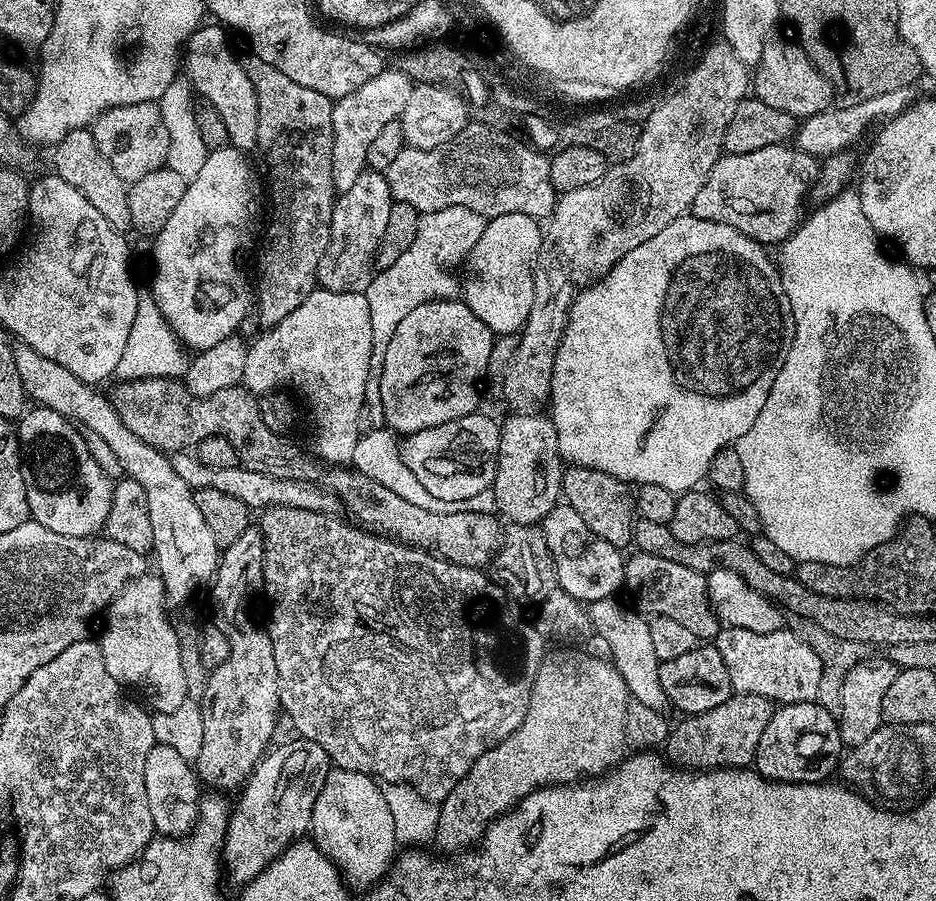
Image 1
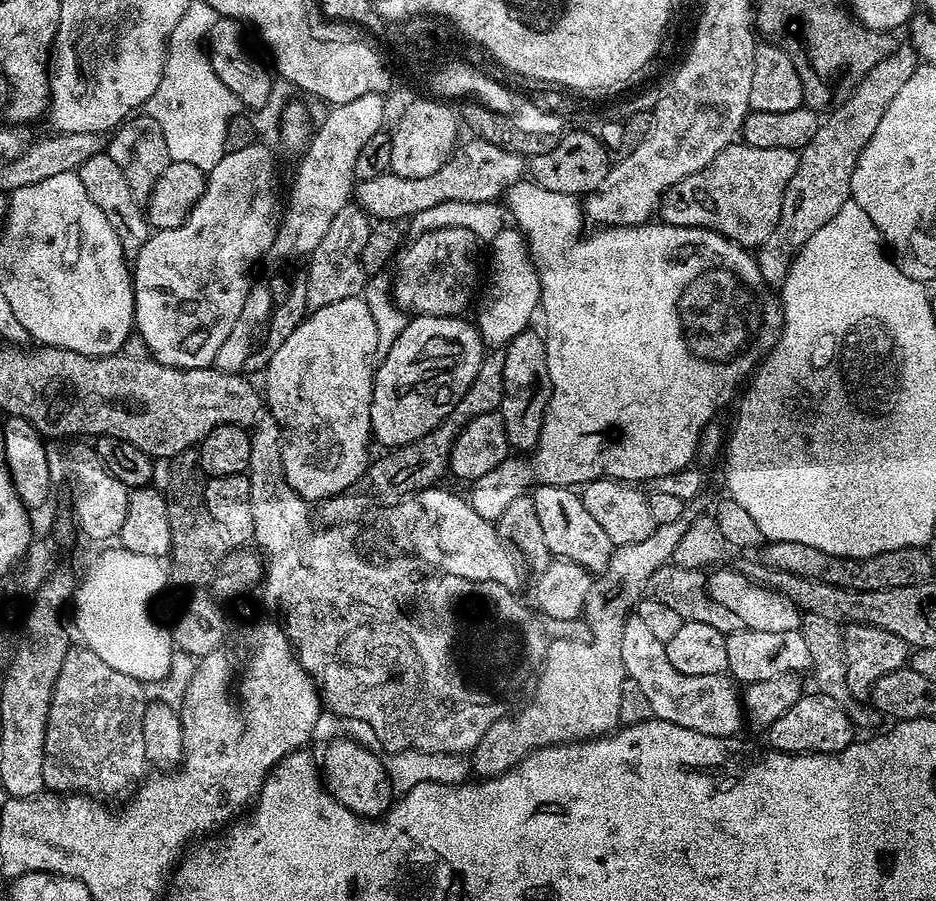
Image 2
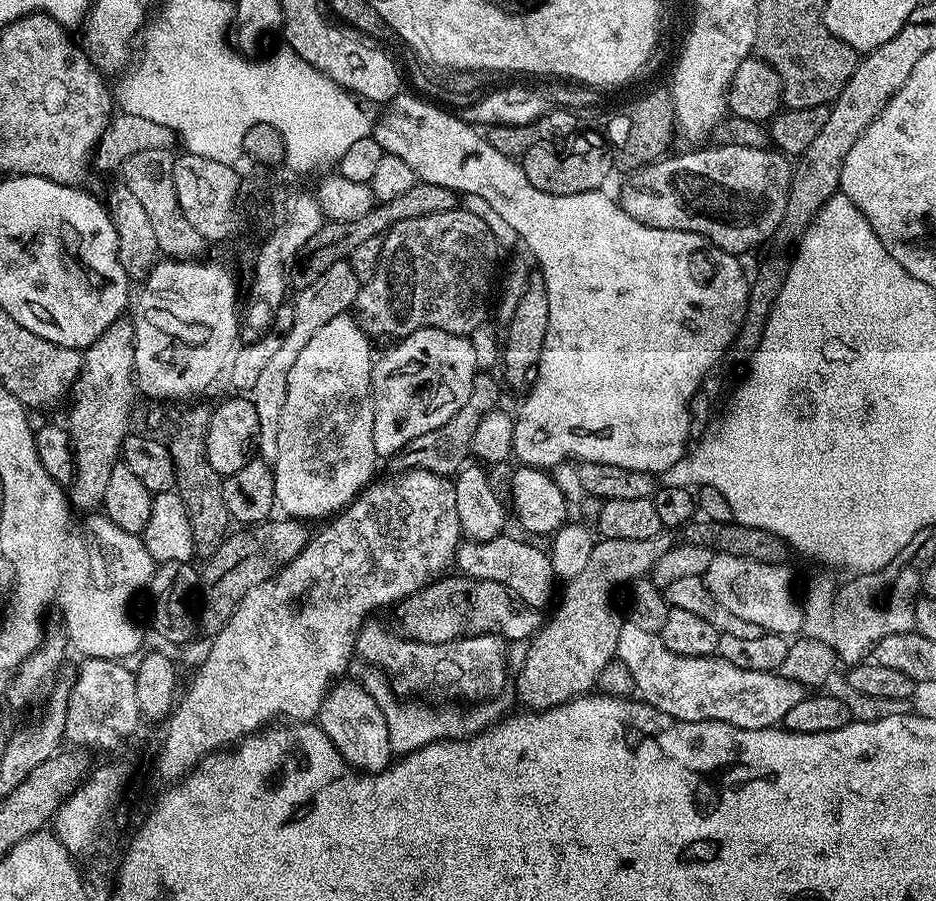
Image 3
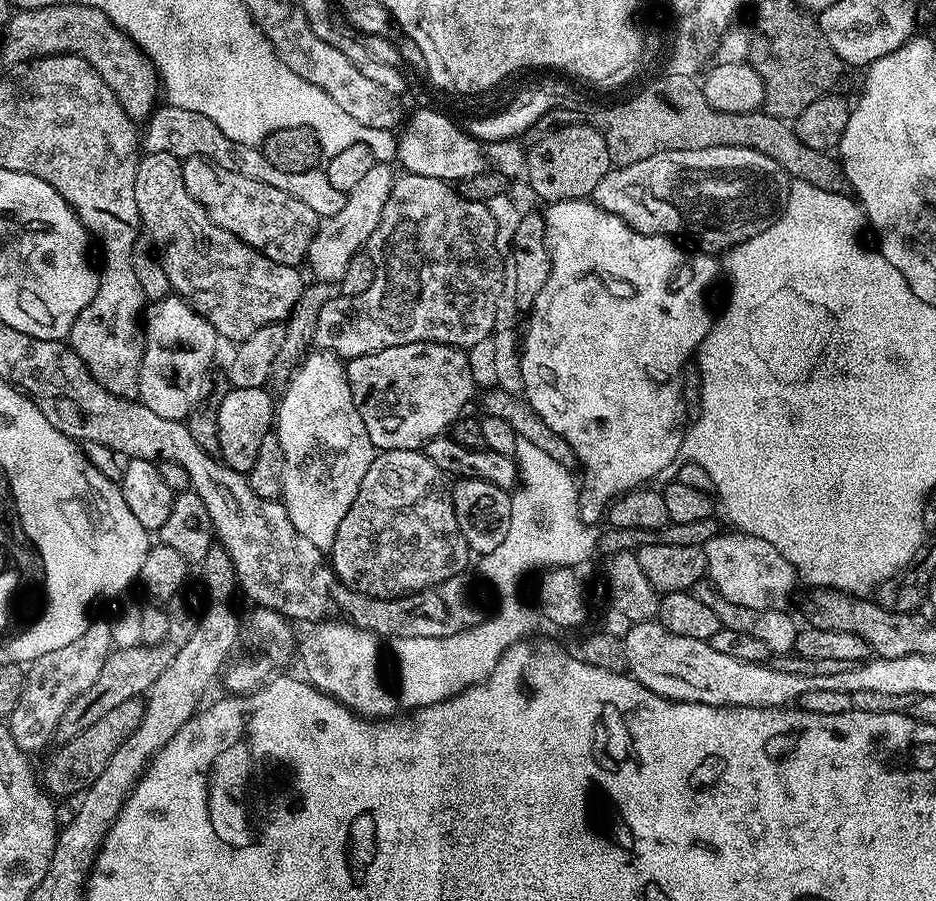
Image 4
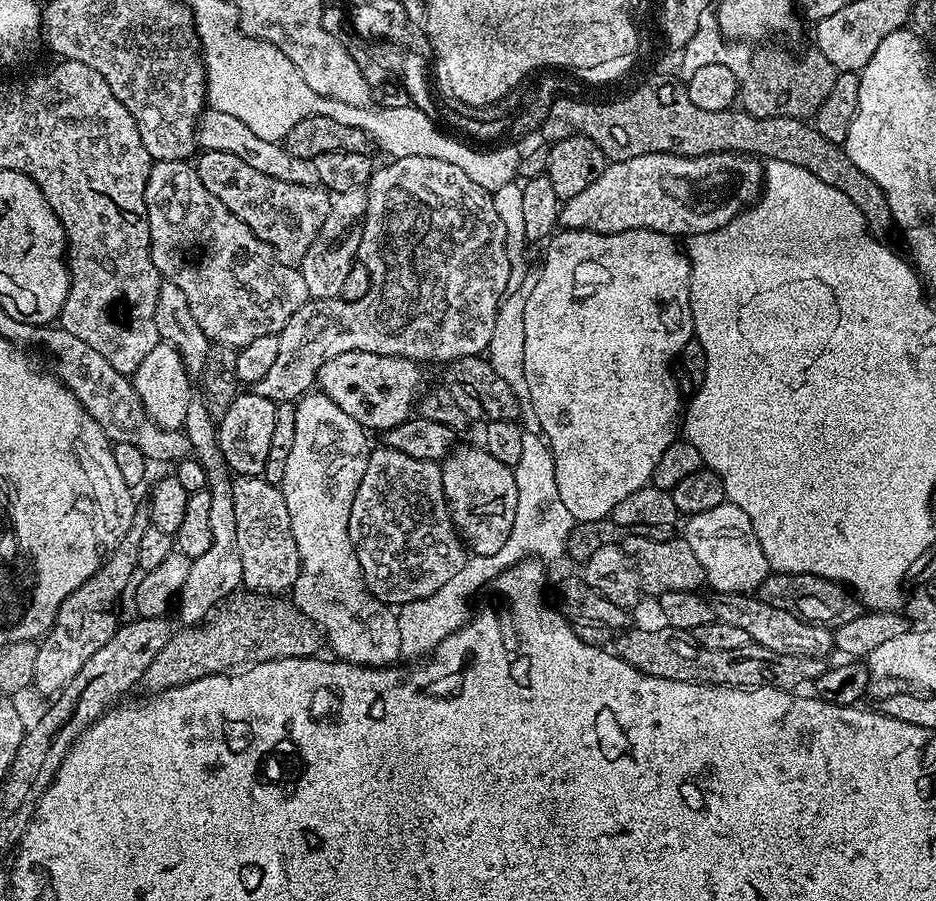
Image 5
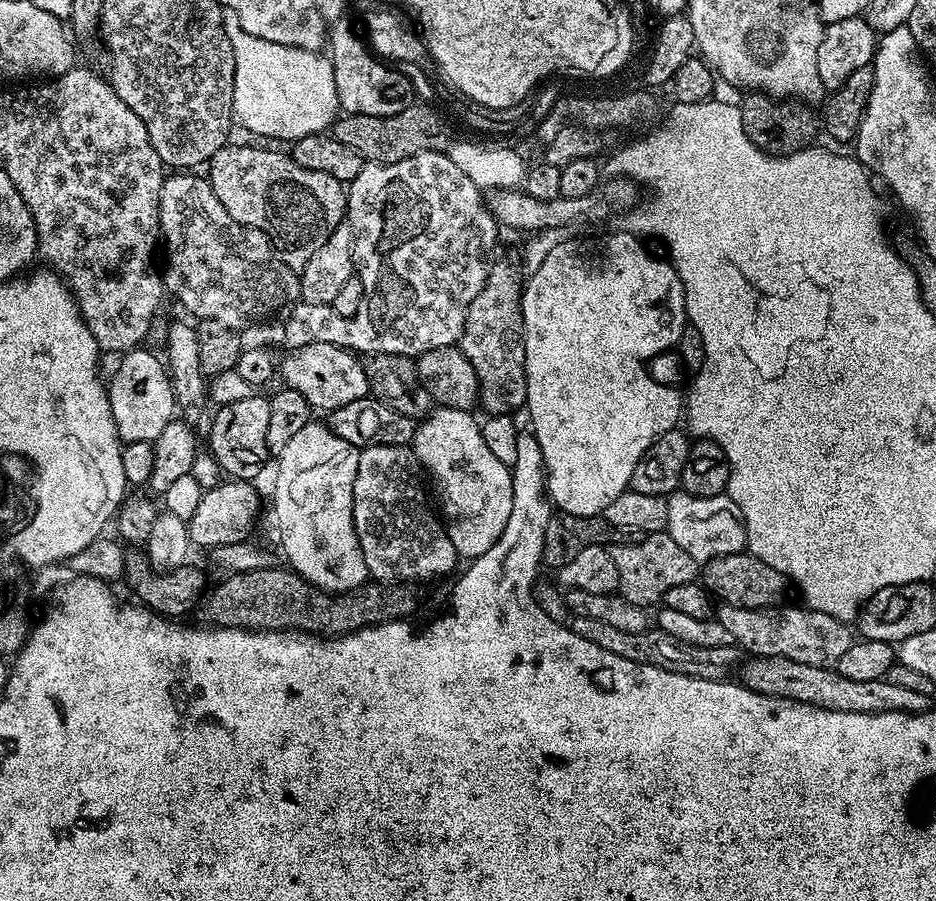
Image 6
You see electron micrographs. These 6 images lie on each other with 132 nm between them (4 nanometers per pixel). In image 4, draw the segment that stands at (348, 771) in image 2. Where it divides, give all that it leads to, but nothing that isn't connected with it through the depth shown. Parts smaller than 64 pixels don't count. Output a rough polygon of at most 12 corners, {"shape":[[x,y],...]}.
{"shape":[[347,619],[313,623],[303,675],[361,718],[398,708],[377,635]]}

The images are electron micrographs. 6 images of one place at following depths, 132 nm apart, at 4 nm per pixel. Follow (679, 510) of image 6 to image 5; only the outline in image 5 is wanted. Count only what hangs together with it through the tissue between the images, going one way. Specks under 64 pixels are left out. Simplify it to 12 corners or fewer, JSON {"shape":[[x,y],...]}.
{"shape":[[746,510],[689,516],[682,539],[713,593],[752,594],[770,575]]}

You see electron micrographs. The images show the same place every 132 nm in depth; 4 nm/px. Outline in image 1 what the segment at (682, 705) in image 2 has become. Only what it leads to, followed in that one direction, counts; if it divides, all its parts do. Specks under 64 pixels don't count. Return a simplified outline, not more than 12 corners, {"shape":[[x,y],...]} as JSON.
{"shape":[[619,599],[587,605],[629,697],[657,710],[661,660],[648,620]]}

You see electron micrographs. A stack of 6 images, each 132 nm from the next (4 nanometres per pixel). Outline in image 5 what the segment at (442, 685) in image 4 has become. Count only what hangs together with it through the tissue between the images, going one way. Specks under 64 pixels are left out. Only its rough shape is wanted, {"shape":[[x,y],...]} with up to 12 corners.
{"shape":[[524,432],[506,544],[399,605],[405,657],[467,624],[472,599],[529,558],[567,553],[574,521],[543,435]]}

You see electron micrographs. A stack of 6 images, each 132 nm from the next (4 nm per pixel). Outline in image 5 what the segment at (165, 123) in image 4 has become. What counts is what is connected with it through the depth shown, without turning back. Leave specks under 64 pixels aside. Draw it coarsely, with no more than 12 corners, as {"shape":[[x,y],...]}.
{"shape":[[213,107],[201,112],[203,151],[234,154],[282,178],[320,184],[311,160],[258,138],[246,122]]}

